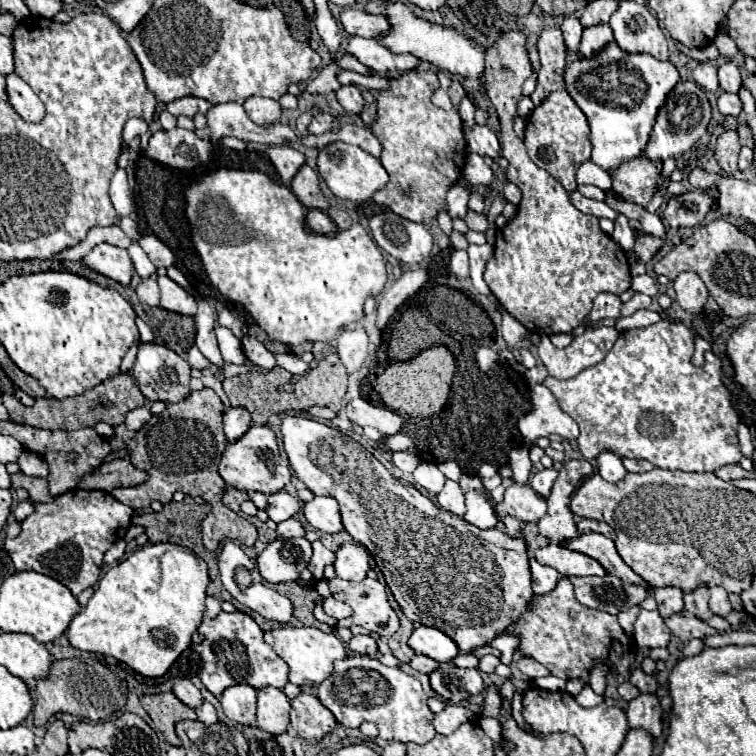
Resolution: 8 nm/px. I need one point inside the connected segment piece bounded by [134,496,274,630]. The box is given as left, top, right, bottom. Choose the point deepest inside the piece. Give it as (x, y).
(179, 522)

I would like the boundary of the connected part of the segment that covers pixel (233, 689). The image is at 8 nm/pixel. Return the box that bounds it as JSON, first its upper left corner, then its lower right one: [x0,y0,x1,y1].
[220,684,256,724]

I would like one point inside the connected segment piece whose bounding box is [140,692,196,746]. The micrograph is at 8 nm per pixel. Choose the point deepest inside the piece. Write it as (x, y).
(164, 709)

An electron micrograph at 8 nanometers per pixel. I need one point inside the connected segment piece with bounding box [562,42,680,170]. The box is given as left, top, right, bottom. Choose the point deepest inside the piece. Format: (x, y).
(620, 93)

